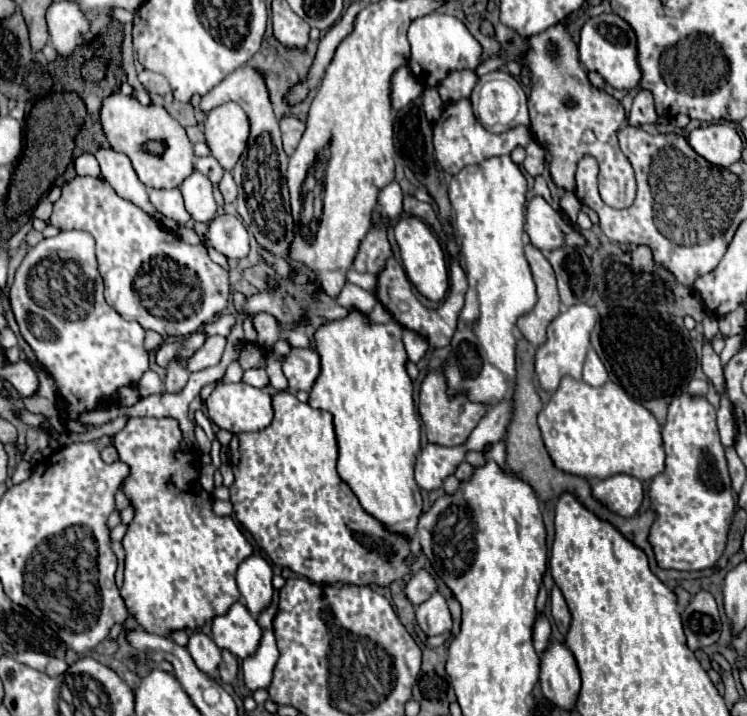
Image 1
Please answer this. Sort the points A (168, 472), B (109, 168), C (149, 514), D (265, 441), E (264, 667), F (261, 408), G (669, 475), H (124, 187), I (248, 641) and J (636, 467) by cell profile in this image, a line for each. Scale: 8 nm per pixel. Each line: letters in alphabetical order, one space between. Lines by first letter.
A C
B H
D
E
F
G
I
J

